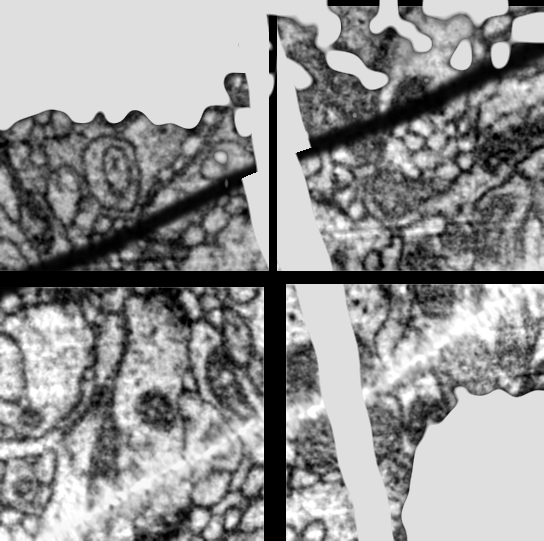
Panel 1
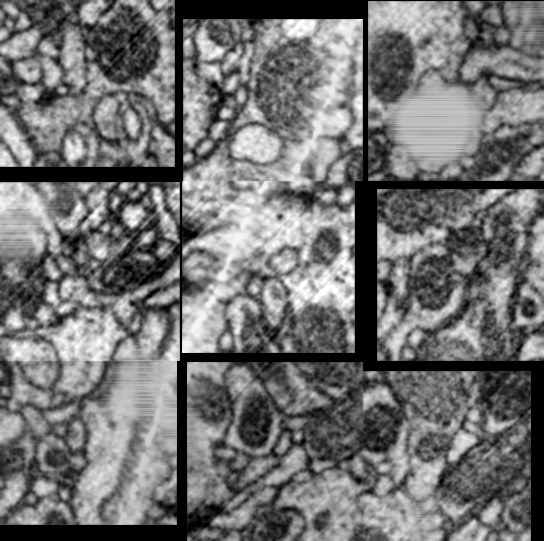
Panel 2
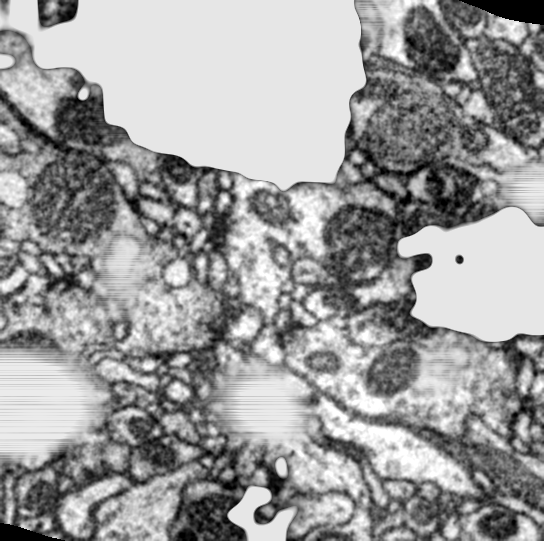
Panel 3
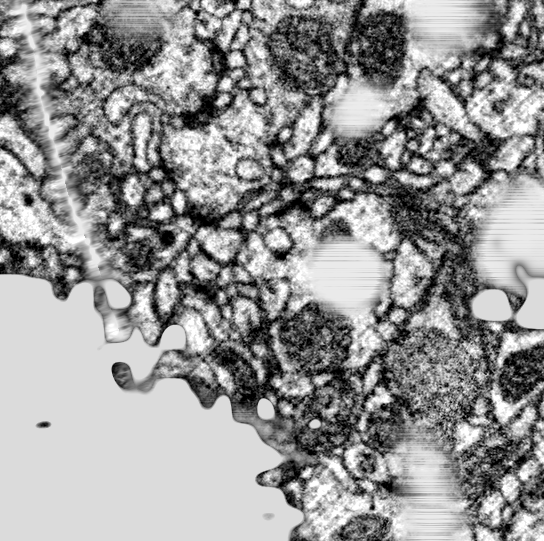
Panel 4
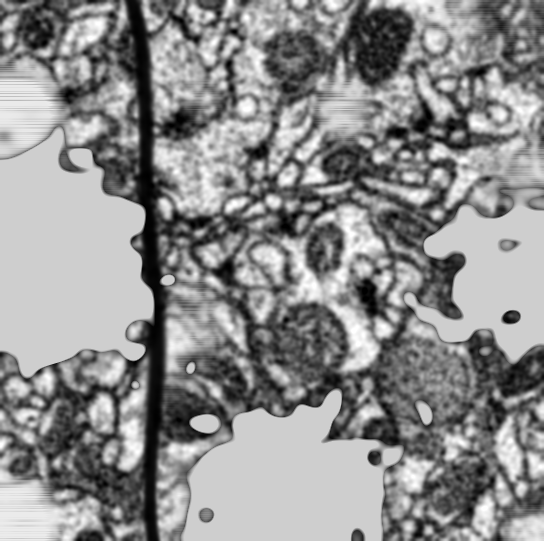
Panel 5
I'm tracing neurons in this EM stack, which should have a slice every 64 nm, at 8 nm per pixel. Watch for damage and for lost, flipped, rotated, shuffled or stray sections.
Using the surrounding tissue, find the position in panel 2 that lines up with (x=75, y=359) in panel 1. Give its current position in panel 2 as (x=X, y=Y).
(x=108, y=360)

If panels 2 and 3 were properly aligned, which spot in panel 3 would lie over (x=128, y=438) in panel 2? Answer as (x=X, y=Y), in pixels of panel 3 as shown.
(x=418, y=441)

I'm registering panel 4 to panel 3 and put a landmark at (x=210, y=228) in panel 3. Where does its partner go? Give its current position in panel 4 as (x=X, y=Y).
(x=300, y=194)

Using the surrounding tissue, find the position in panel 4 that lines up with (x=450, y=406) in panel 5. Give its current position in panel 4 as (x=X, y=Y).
(x=457, y=398)

